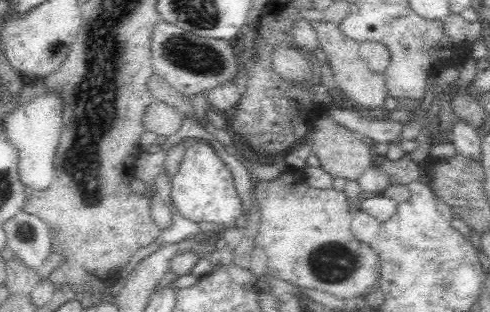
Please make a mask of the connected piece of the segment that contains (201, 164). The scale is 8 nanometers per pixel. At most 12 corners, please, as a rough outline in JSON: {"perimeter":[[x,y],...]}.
{"perimeter":[[191,141],[172,203],[195,223],[226,228],[241,214],[231,172]]}

